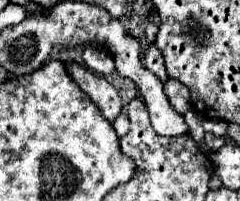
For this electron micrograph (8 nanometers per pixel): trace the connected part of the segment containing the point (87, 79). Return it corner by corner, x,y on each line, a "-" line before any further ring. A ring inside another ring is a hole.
65,63
65,67
67,67
69,77
73,81
77,81
77,85
101,109
105,119
109,119
113,123
115,117
121,113
121,97
119,97
117,89
113,89
113,85
109,81
105,81
103,77
91,73
89,69
85,69
79,63

